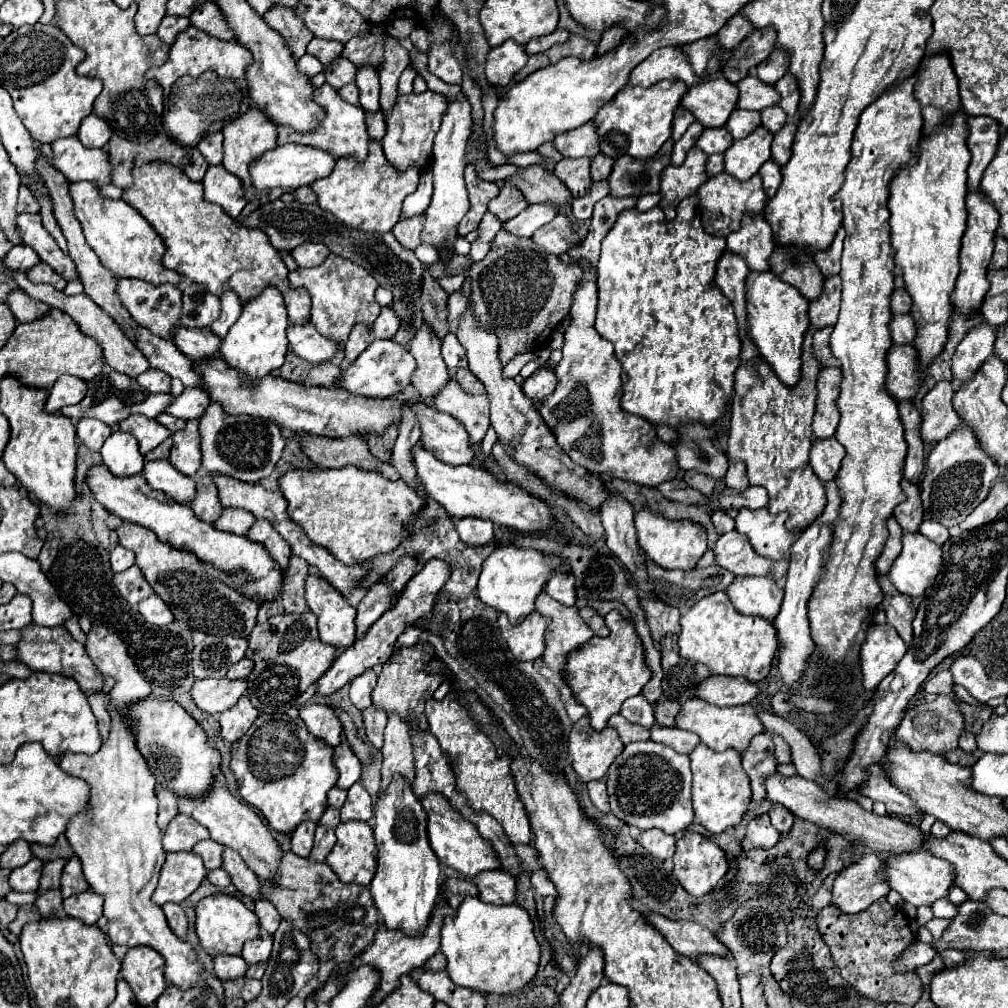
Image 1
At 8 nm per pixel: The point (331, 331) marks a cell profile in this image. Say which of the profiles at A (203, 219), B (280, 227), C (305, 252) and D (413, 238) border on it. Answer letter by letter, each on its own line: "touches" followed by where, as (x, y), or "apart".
A: touches (305, 290)
B: touches (358, 265)
C: touches (317, 265)
D: apart

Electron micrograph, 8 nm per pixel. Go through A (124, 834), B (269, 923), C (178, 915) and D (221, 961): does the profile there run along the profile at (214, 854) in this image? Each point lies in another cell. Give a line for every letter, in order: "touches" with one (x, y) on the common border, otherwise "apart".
A: apart
B: apart
C: apart
D: apart

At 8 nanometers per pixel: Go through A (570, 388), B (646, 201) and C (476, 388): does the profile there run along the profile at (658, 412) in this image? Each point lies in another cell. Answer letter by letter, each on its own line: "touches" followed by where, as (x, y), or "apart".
A: touches (614, 355)
B: touches (646, 210)
C: apart

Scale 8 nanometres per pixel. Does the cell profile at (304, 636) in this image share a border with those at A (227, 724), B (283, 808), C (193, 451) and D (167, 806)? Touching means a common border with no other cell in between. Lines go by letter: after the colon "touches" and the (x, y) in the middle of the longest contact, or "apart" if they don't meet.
A: touches (251, 703)
B: touches (272, 713)
C: apart
D: apart

